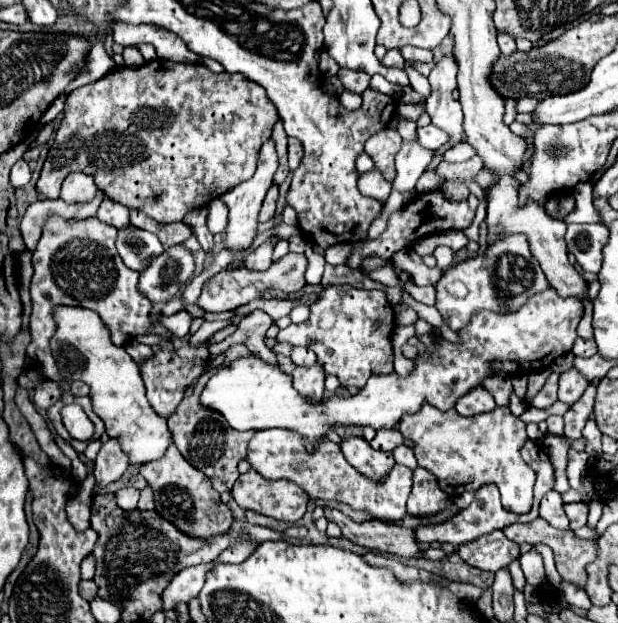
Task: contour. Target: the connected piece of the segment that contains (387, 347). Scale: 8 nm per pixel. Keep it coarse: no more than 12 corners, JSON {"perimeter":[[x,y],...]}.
{"perimeter":[[329,286],[279,342],[307,346],[341,386],[393,372],[383,290]]}

